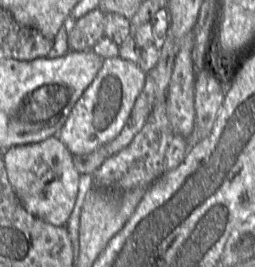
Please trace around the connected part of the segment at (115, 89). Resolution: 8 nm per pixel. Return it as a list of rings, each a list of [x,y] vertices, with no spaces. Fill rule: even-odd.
[[[119,55],[103,59],[101,69],[77,100],[57,133],[73,155],[91,153],[119,135],[144,87],[146,76],[139,64],[124,60]]]

